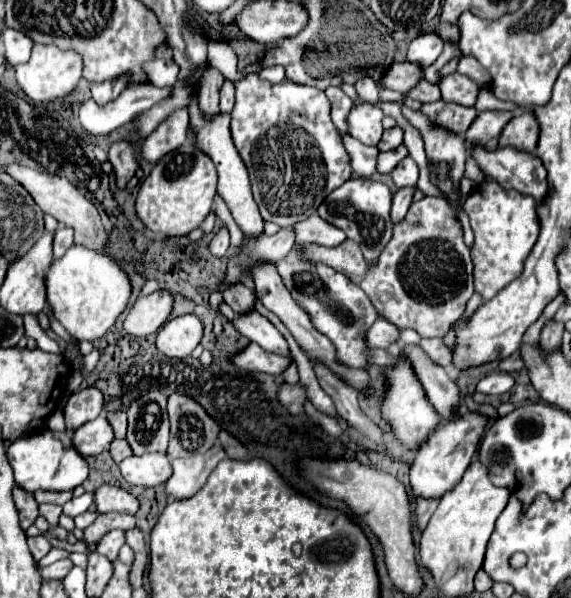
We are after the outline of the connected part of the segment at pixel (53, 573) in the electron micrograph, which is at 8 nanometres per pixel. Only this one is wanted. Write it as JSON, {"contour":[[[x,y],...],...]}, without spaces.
{"contour":[[[58,560],[58,562],[42,568],[40,574],[42,574],[44,580],[60,580],[60,578],[64,578],[68,574],[70,568],[72,568],[72,562],[70,560]]]}

